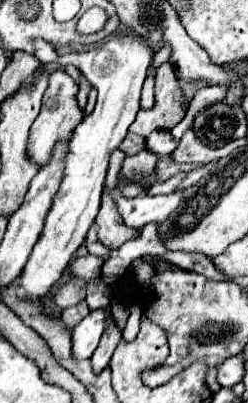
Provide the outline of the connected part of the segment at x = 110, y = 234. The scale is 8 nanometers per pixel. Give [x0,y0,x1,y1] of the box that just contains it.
[97,188,139,250]

